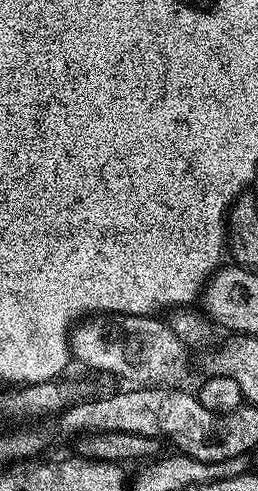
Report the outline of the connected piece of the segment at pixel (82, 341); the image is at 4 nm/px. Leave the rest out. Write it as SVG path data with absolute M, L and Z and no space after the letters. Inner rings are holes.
M106 315L92 317L81 322L71 336L72 353L75 362L85 363L92 371L105 371L125 379L125 384L138 387L168 387L180 389L188 379L188 356L190 351L175 336L174 329L160 317L150 315Z

